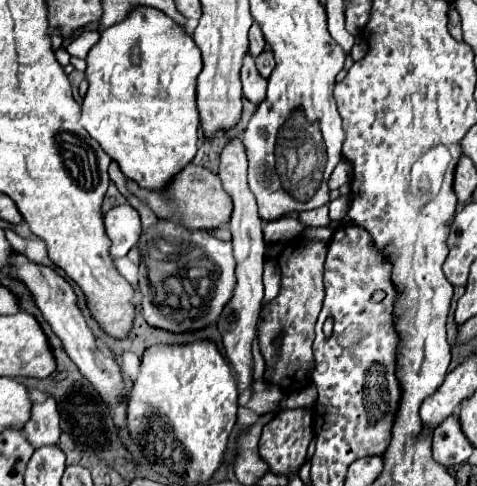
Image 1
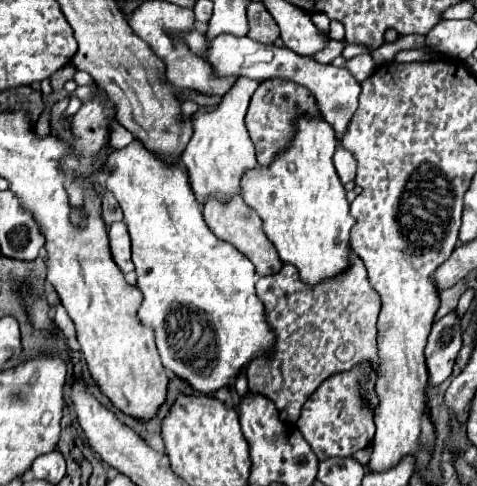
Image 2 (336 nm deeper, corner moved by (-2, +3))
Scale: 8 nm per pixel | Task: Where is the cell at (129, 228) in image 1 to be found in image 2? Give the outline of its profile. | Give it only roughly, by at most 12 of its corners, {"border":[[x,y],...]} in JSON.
{"border":[[124,222],[110,226],[110,250],[118,268],[134,270]]}

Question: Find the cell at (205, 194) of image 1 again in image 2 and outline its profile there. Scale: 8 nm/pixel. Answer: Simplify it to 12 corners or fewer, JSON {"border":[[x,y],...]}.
{"border":[[240,194],[202,206],[208,228],[260,276],[282,260]]}

